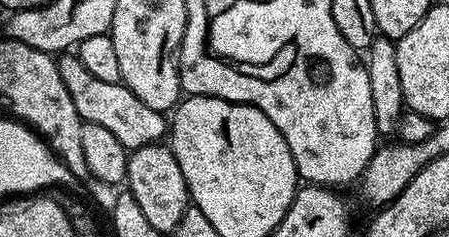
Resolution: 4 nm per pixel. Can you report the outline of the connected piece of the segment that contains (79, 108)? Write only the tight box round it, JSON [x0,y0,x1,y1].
[57,53,168,152]

